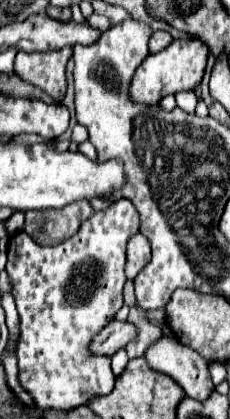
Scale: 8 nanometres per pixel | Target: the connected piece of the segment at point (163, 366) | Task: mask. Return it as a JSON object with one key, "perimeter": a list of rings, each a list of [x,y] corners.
{"perimeter":[[[162,337],[146,351],[144,357],[152,369],[170,375],[188,397],[204,401],[212,395],[214,383],[208,373],[208,363],[178,339]]]}

